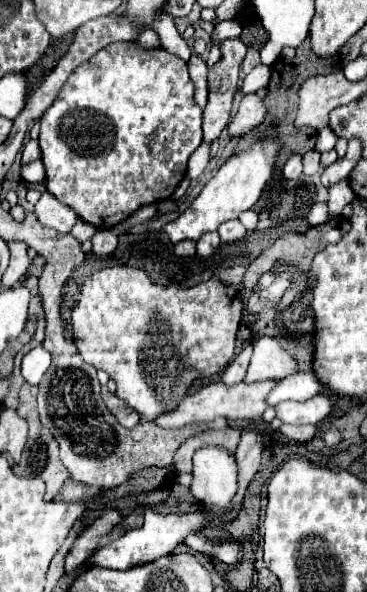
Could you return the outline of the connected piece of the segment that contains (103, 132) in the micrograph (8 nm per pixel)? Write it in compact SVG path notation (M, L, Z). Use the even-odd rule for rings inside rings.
M116 42L94 54L88 62L80 64L60 90L56 102L44 112L40 118L42 130L40 130L40 150L42 150L42 162L46 168L46 190L56 196L62 204L70 206L84 222L96 226L96 228L114 228L116 224L124 222L128 216L132 216L138 208L146 204L156 204L166 198L170 198L180 184L180 180L186 176L186 164L192 152L202 142L202 108L194 100L194 86L188 76L188 66L182 58L168 54L164 48L142 48L134 42Z

